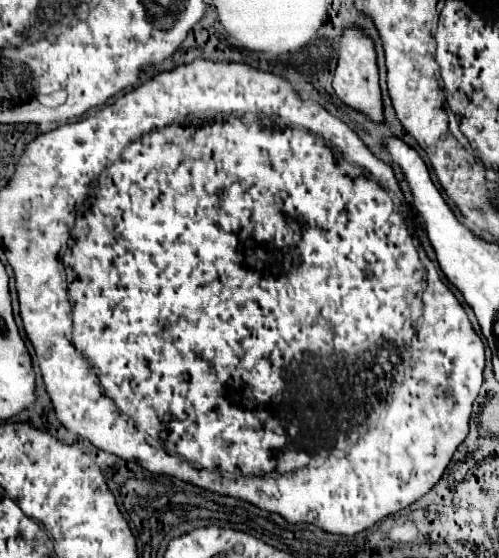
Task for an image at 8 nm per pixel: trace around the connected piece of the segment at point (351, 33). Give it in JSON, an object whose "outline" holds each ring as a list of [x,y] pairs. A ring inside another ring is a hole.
{"outline":[[[348,26],[342,30],[340,56],[334,74],[334,90],[344,104],[364,112],[374,122],[382,120],[382,96],[378,86],[378,64],[376,64],[374,40],[360,26]]]}

